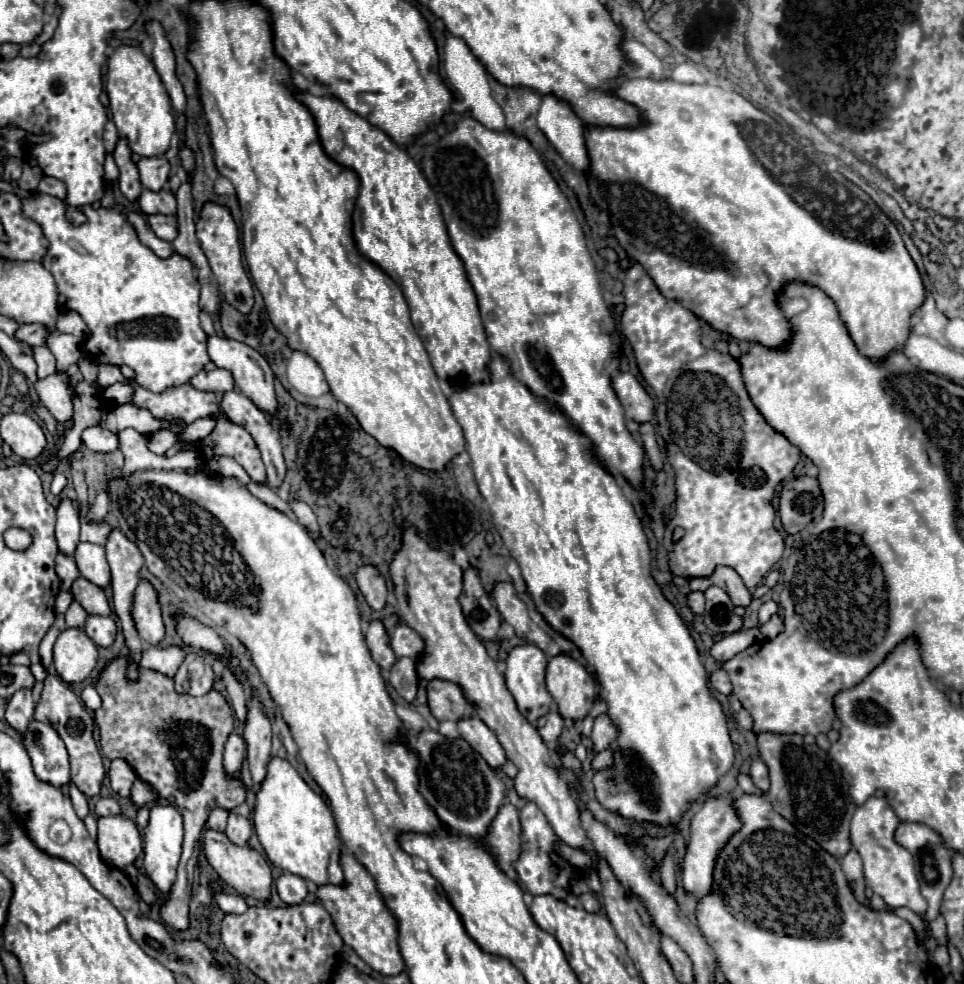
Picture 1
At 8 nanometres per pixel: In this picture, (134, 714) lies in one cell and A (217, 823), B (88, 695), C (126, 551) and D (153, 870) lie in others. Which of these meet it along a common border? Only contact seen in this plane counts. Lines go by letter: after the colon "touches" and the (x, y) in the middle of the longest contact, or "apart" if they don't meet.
A: touches (212, 809)
B: touches (99, 697)
C: touches (126, 667)
D: touches (176, 869)

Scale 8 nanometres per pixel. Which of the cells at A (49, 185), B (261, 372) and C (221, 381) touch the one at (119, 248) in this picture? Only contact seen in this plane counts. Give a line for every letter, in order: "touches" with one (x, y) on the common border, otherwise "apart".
A: touches (51, 195)
B: touches (206, 348)
C: touches (194, 375)

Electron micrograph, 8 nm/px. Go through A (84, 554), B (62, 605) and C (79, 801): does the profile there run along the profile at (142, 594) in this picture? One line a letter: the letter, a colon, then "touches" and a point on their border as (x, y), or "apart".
A: apart
B: apart
C: apart

